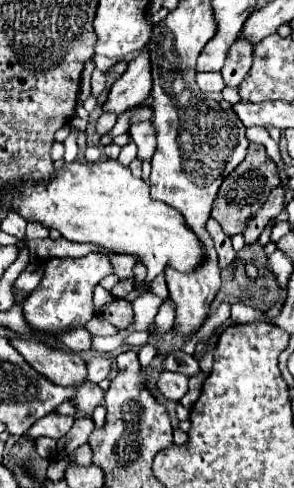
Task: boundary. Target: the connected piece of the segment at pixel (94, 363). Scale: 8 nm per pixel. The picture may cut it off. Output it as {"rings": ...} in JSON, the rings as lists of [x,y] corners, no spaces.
{"rings":[[[95,357],[95,359],[91,359],[87,363],[87,381],[99,383],[99,381],[107,379],[109,365],[111,365],[111,359],[107,359],[107,357]]]}

